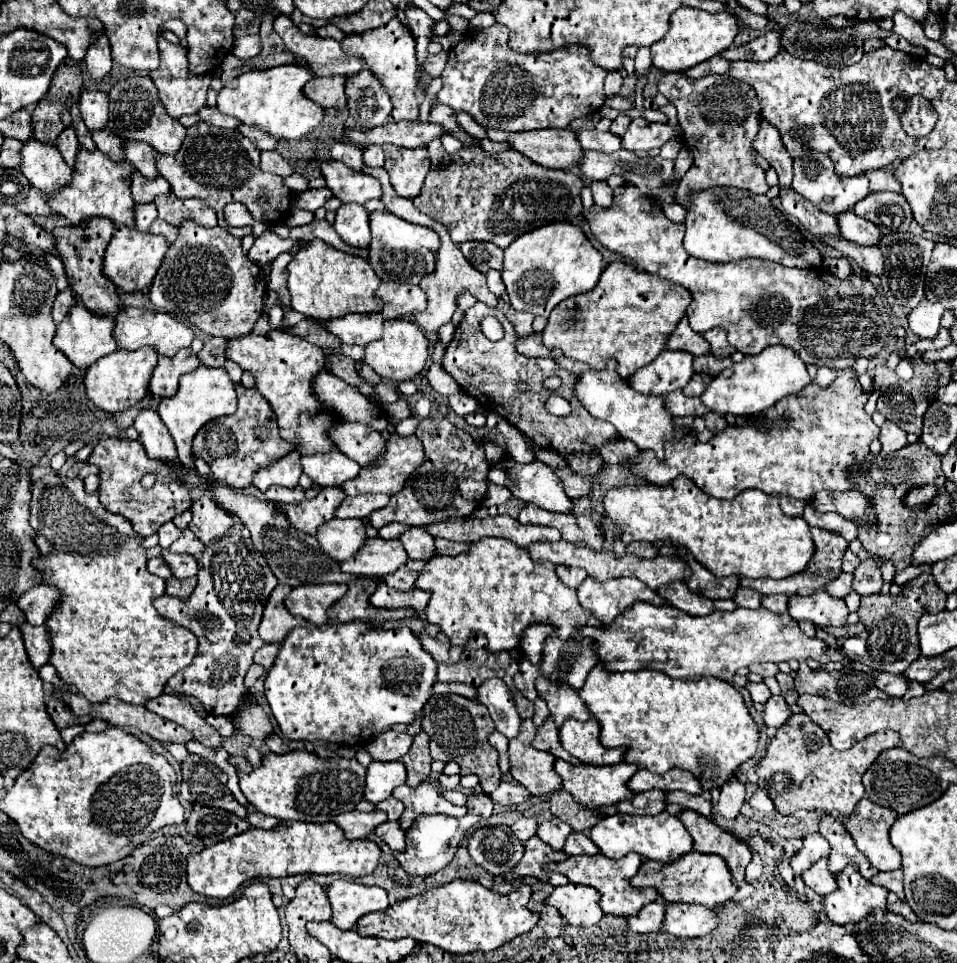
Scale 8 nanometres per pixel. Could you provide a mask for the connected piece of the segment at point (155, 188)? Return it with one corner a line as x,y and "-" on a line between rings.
134,172
134,178
132,178
132,196
138,204
148,204
148,202
154,202
156,196
160,194
170,194
170,188
168,188
168,182
158,176
156,180
148,180
148,178
142,178
138,172

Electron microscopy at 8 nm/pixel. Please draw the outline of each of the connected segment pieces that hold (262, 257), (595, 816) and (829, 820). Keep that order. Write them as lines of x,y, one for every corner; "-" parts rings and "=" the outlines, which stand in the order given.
264,232
260,238
256,238
256,242
254,242
254,246
250,248
250,252
248,252
248,258
254,262
254,264
268,264
268,262
272,262
278,254
282,254
282,252
292,252
294,248
302,248
302,246
306,246
306,242
300,242
300,240
292,240
292,238
288,238
288,240
284,240
284,238
280,238
280,236
276,236
274,232
=
558,790
550,796
550,812
572,826
576,832
588,832
592,826
596,826
602,818
610,814
610,808
606,810
590,810
590,808
580,808
566,790
=
822,816
820,820
820,834
830,842
832,852
828,858
828,866
834,874
842,872
848,864
856,864
860,868
860,874
870,880
878,874
878,868
874,868
862,852
852,844
852,836
844,828
844,824
832,816

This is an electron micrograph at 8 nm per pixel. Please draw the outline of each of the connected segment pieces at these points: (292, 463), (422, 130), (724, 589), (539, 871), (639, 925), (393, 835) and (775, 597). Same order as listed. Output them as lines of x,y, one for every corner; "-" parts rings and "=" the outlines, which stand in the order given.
292,450
288,456
280,458
280,462
270,464
268,468
262,468
262,472
256,472
254,486
260,488
262,492
270,486
296,488
302,472
304,470
302,470
302,464
300,464
300,454
=
388,122
380,128
372,128
372,132
344,132
344,142
354,144
394,144
404,148
420,148
428,146
432,140
442,138
446,128
442,124
430,122
=
680,550
680,556
690,564
692,568
692,580
688,580
688,588
700,596
706,596
710,600
720,600
720,598
734,598
738,586
740,586
740,576
724,576
716,578
712,572
708,572
704,566
700,566
686,550
=
532,836
528,842
524,842
524,848
526,850
524,850
520,864
516,864
516,868
508,874
508,878
524,878
524,876
544,878
546,862
560,862
560,860
568,858
566,852
562,852
562,850
556,852
556,850
548,848
548,844
544,844
536,836
=
652,902
646,904
638,916
628,918
630,928
634,928
634,932
660,932
664,928
664,914
666,914
666,904
660,902
=
384,822
380,826
376,826
376,836
382,838
394,852
404,852
404,830
400,828
398,822
=
772,594
772,596
766,596
766,598
762,598
762,606
768,608
770,612
784,614
784,612
788,610
788,596
784,596
784,594

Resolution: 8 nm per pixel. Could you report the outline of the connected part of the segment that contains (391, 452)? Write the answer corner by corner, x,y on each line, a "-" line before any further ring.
396,436
388,438
388,448
384,460
376,468
362,468
356,480
344,484
344,492
348,496
366,494
366,492
382,492
382,494
398,494
408,476
422,466
426,460
424,446
416,436

